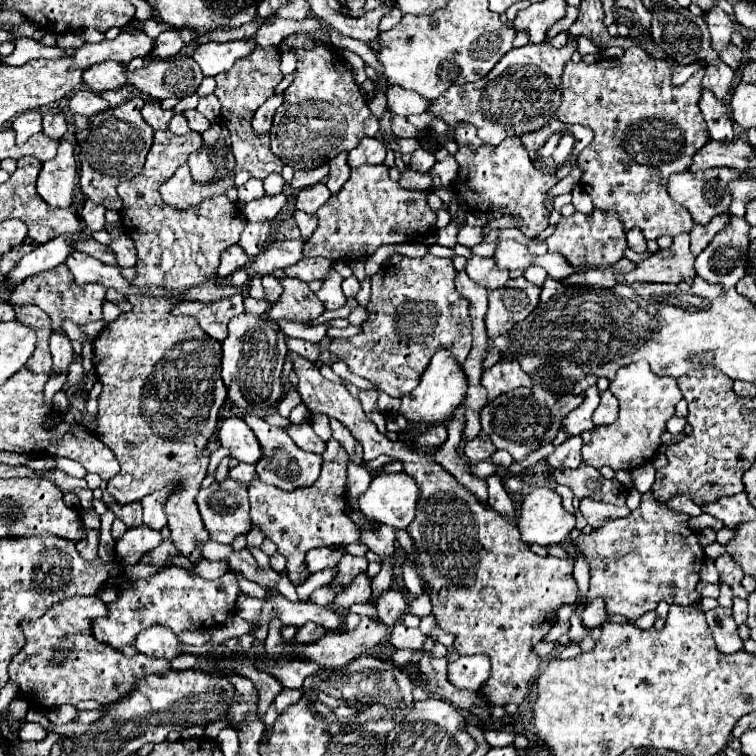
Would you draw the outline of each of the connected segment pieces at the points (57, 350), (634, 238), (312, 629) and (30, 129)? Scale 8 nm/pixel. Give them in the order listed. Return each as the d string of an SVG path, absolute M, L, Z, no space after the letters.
M53 332L49 338L49 346L51 346L51 356L53 356L53 374L65 372L69 370L69 364L73 360L73 348L69 338L63 332Z
M633 228L633 230L627 232L627 244L629 244L629 248L635 250L635 252L645 252L645 250L647 250L645 238L643 238L641 230L637 230L637 228Z
M305 624L305 626L301 626L299 630L297 630L297 634L295 634L295 642L299 642L299 644L309 644L309 642L317 642L317 640L321 640L323 636L327 634L327 630L323 628L323 626L317 626L317 624Z
M29 110L25 114L19 114L13 120L13 130L17 134L19 144L27 142L33 134L41 132L41 112L39 110Z

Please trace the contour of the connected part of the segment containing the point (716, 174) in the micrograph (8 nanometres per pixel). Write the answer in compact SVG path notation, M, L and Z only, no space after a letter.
M709 168L709 170L701 170L701 172L679 172L679 174L673 174L669 178L669 184L667 184L667 190L671 194L671 198L675 198L677 202L681 202L681 206L685 206L693 220L699 222L699 224L709 224L709 220L717 214L725 214L727 212L727 206L731 202L731 196L729 196L729 188L727 184L733 180L733 178L739 178L741 172L737 170L731 170L731 168Z

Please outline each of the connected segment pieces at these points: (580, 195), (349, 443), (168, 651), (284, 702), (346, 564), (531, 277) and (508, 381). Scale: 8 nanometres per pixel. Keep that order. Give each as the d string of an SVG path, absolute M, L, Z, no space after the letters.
M577 185L571 192L572 194L572 204L576 208L576 211L582 212L584 214L591 214L593 212L594 206L589 195Z
M331 418L331 430L333 430L333 438L347 450L349 458L357 464L357 466L365 466L365 460L363 458L357 458L355 454L355 438L349 434L349 430L345 430L345 426L337 420Z
M151 626L149 630L141 632L135 638L135 648L139 652L155 656L155 658L173 660L179 654L177 646L179 646L177 636L171 630L165 630L163 626Z
M283 688L283 690L277 694L277 698L275 698L273 706L277 708L277 712L279 712L279 714L283 714L283 712L285 712L289 706L297 704L297 702L299 702L299 698L301 698L301 690Z
M343 554L339 564L335 566L337 568L337 576L333 578L333 582L329 584L335 594L341 594L341 590L345 586L349 586L349 582L367 568L367 558L357 558L357 556L349 556L349 554Z
M529 266L527 270L525 270L525 274L523 274L529 282L533 282L533 284L537 284L537 286L541 286L543 282L545 282L545 276L547 276L547 272L543 270L543 268L539 268L539 266Z
M499 360L495 366L483 372L481 384L487 388L489 400L493 400L499 394L505 394L509 390L521 388L521 386L533 386L533 380L521 370L517 360L511 360L511 362Z

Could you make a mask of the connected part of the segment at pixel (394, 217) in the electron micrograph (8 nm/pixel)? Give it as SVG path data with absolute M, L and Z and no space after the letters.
M359 166L351 170L345 186L317 210L319 228L303 246L303 256L323 256L333 262L365 260L383 244L405 244L423 240L437 222L437 214L427 204L427 192L405 190L389 178L389 168Z

